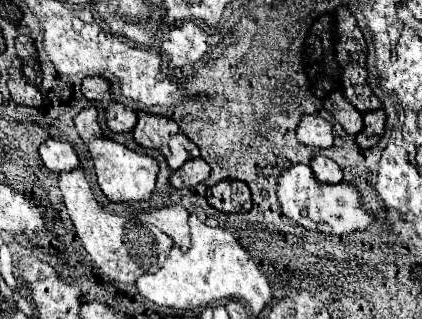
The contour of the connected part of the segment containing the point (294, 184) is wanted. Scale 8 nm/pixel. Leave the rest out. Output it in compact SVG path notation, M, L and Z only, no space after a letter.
M295 164L291 166L281 178L277 186L277 196L283 208L283 214L297 224L319 230L323 234L350 234L357 230L369 228L377 218L373 212L365 210L361 204L361 190L355 188L355 184L339 182L339 184L319 184L315 180L315 174L311 172L311 166L307 164Z

